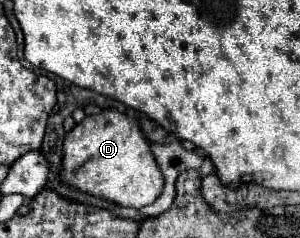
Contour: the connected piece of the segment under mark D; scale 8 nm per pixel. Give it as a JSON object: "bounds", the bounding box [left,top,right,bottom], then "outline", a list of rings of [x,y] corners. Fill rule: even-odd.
{"bounds":[58,110,162,208],"outline":[[[116,110],[86,116],[64,136],[62,148],[64,158],[58,174],[70,188],[128,208],[148,206],[162,192],[162,172],[150,154],[150,144],[144,138],[136,118]]]}

